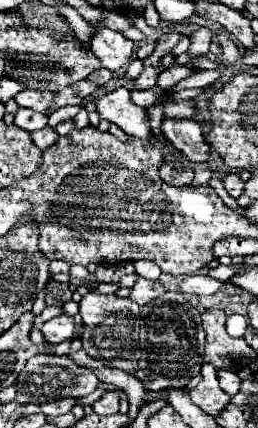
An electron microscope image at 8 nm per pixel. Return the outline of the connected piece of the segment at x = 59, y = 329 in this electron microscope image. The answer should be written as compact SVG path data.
M65 313L55 317L55 319L51 319L51 321L45 321L43 327L41 327L41 331L45 335L45 341L53 343L53 345L71 339L73 329L75 329L75 319L65 315Z

